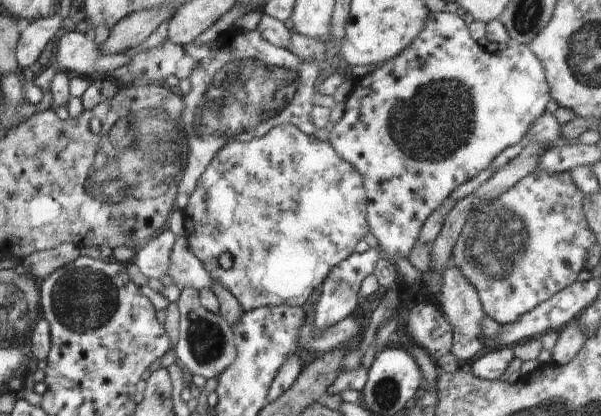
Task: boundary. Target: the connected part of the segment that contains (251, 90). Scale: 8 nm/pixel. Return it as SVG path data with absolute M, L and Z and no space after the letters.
M230 27L213 41L199 46L191 43L185 45L184 50L195 60L196 67L189 77L191 90L182 96L182 126L188 139L189 157L174 203L175 208L182 211L187 207L190 195L195 191L201 175L216 157L216 153L229 143L229 140L247 141L260 138L279 124L294 125L307 135L313 136L317 129L310 120L312 97L316 92L315 81L323 68L319 62L306 62L293 52L270 44L257 30L245 32Z

